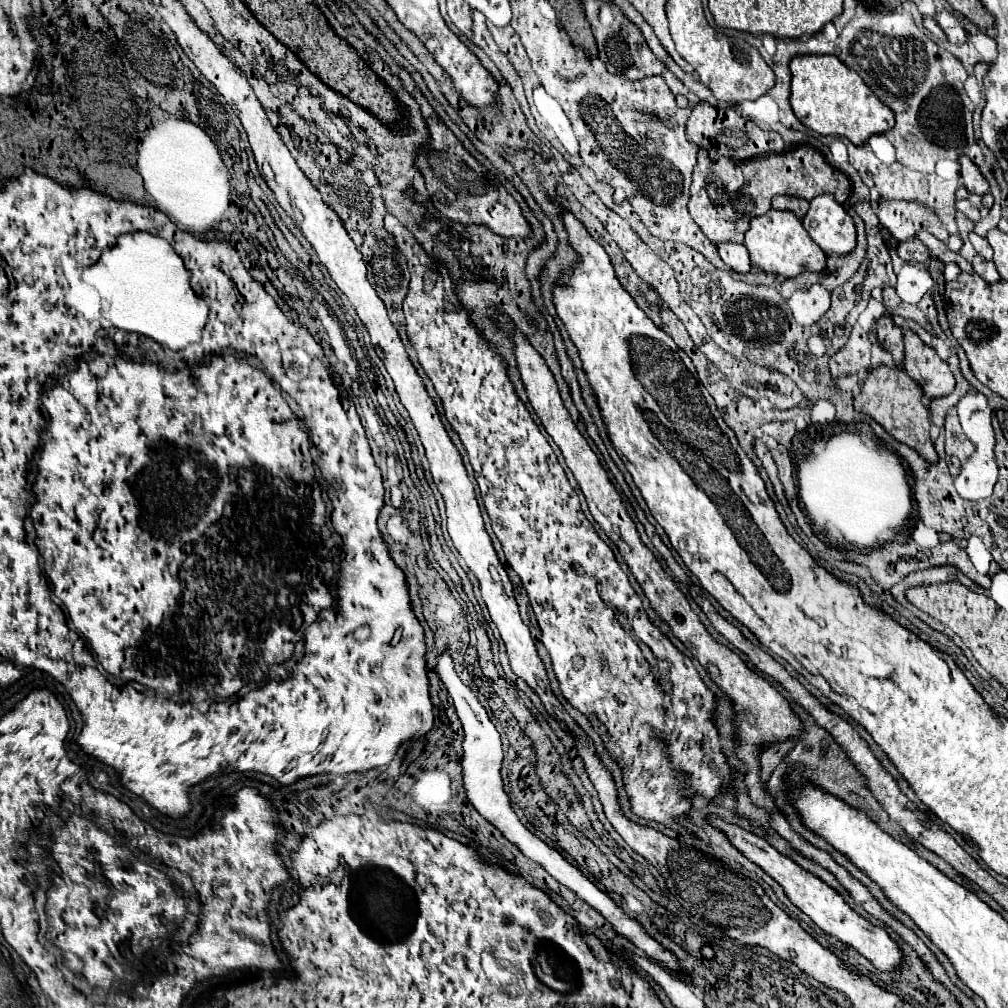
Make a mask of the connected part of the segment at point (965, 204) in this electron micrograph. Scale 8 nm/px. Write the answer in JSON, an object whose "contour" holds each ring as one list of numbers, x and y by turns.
{"contour":[[958,200,958,202,956,202,956,208,958,208,960,212,964,212,970,220,974,220,974,222,980,220,980,212,978,212,978,208,976,208,976,204,974,204,972,200]]}

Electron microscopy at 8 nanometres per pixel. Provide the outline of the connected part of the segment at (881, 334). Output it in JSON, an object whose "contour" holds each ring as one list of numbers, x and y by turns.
{"contour":[[882,316,876,322,876,336,884,350,888,350,894,358,894,364,900,366,904,362,904,342,902,342,902,328,894,324,892,316]]}

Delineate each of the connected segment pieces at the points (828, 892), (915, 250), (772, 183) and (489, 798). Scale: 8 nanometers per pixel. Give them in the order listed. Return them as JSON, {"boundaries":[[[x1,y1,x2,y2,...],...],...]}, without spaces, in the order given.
{"boundaries":[[[712,816,710,822,728,834,730,842,748,858,752,860,754,864,758,864,768,876,772,876,786,892,786,896,790,898,790,902,794,906,798,906,804,914,808,914,816,926,820,926,824,932,828,932,830,936,836,936,838,940,846,942,848,946,852,946,854,950,858,950,866,960,872,962,872,966,876,966,878,970,884,970,884,972,892,972,896,970,900,964,902,964,902,950,900,946,890,938,890,934,882,928,882,926,874,926,870,920,862,918,858,912,854,912,846,900,834,890,830,888,824,880,820,880,818,876,810,874,808,870,800,868,794,860,786,858,784,854,780,854,776,848,772,848,764,838,740,828,740,826,732,826,728,822,724,822,722,818,718,816]],[[918,238,900,242,896,252,906,252,906,254,898,254,906,262,926,262,930,258,930,250]],[[798,146,794,150,788,150,784,154,770,154,770,156,756,156,754,160,738,162,734,164,732,160,710,160,708,152,704,148,698,150,698,164,694,166,694,176,692,176,692,186,690,186,690,202,688,210,692,220,700,226,700,230,714,242,744,242,744,234,750,228,750,220,754,216,762,216,770,210,770,200,776,195,798,196,812,200,820,194,834,194,838,202,846,202,850,196,850,180,846,178,844,172,838,168,830,166,824,156,814,150,812,146]],[[444,652,440,658,438,658,438,674,440,674,440,680,444,682,444,686,448,688,450,696,454,698,454,706,456,706,456,712,458,712,458,718,462,720,462,726,464,726,464,756,462,756,462,776,464,776,464,788,466,788,466,796,468,800,472,802,472,806,490,822,494,824,502,836,506,840,510,840,526,858,538,862,550,876,554,876,562,886,566,886,568,890,572,890,580,900,584,900,586,904,590,904,596,912,600,912,608,922,610,926,614,928,614,932,618,932,620,936,624,936,626,940,630,940,638,950,642,950,648,958,652,958,654,962,658,962,660,966,664,966,670,974,676,974,682,978,684,984,692,986,692,976,690,972,682,966,682,962,674,956,674,952,670,952,668,948,664,948,660,942,656,942,644,928,638,920,630,918,624,914,624,910,606,894,602,892,594,882,588,880,588,876,572,866,558,850,550,848,544,840,540,840,534,832,530,832,522,822,520,818,516,816,516,812,512,810,512,804,510,804,510,798,508,794,504,792,504,786,502,786,502,778,500,778,500,764,502,764,502,742,500,742,500,734,496,732,494,724,490,722,488,718,488,712,484,710,484,706,478,702,476,694,466,686,462,684,462,680,456,676,454,668,452,668,452,658,448,656,448,652]]]}

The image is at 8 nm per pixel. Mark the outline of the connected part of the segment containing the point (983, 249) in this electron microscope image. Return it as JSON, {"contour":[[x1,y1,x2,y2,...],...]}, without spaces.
{"contour":[[970,232,970,242,972,242,972,246,976,248,976,252,978,252,984,260,992,260,992,248,990,248,990,244,988,244,986,238]]}

